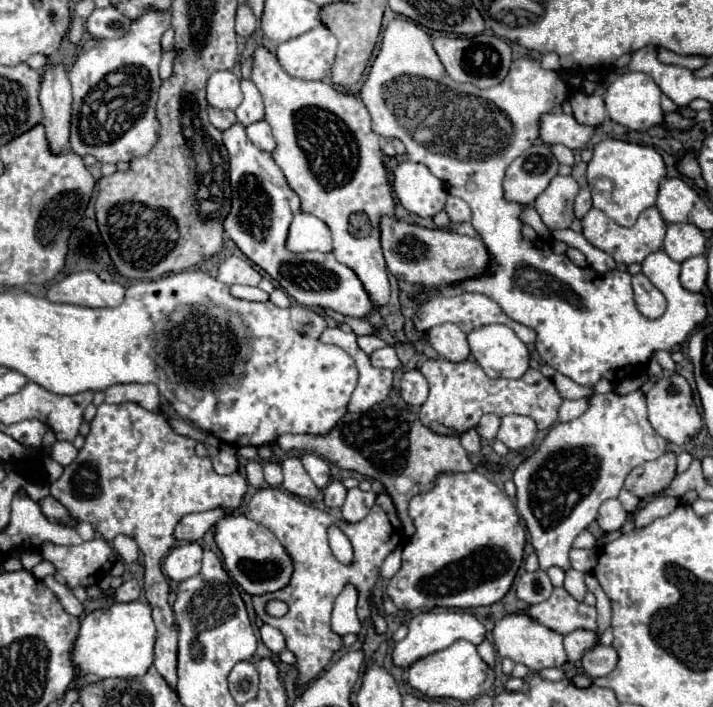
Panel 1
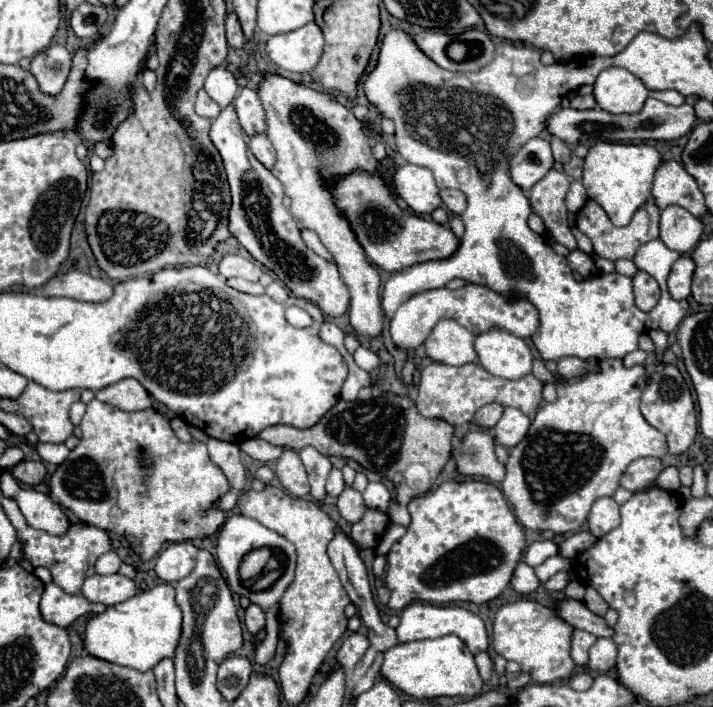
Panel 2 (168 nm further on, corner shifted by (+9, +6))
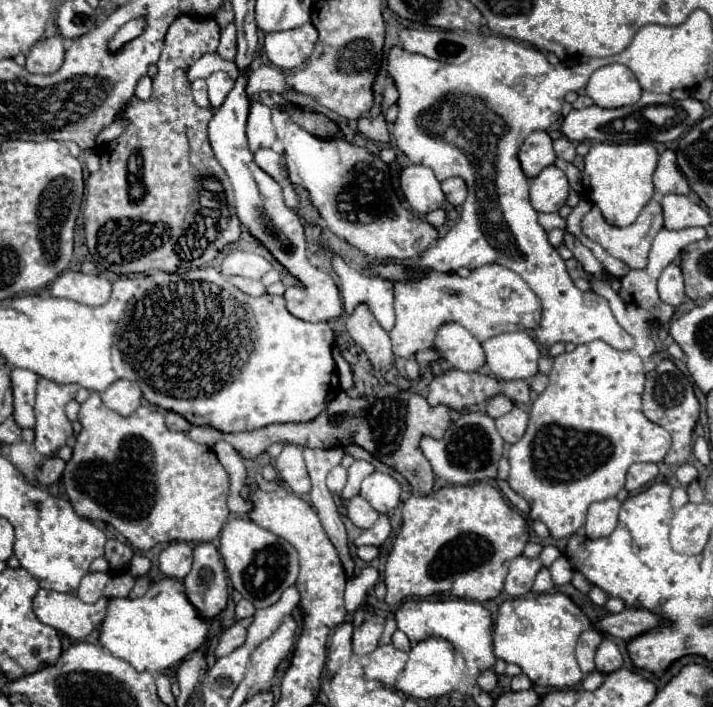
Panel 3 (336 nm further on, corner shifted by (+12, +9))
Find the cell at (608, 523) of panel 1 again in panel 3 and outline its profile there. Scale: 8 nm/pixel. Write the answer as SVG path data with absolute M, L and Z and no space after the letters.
M606 499L600 503L592 503L588 509L586 517L586 535L590 539L600 539L608 537L618 521L618 511L620 511L620 501L618 499Z

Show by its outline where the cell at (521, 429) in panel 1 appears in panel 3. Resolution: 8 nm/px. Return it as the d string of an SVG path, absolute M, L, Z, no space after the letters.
M514 407L510 413L496 419L496 429L506 443L516 443L528 425L528 413L520 407Z

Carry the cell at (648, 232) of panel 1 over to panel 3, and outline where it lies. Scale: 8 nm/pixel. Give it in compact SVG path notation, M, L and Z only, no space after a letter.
M654 199L642 209L640 217L638 217L632 225L622 227L622 229L620 229L620 227L614 227L614 225L610 225L610 223L606 223L604 217L602 217L602 213L600 213L600 209L598 209L596 205L592 205L592 209L590 209L590 211L584 215L584 219L582 219L582 233L588 235L592 241L600 243L612 257L624 261L630 269L642 269L642 267L646 267L648 251L650 251L652 239L656 237L656 233L658 233L662 227L664 227L662 207L660 207L660 203L654 201Z

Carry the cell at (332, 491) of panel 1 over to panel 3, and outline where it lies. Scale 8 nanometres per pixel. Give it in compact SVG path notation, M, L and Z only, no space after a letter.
M336 465L328 473L328 489L330 489L330 493L340 493L344 489L344 485L346 485L346 479L348 479L346 469L342 465Z

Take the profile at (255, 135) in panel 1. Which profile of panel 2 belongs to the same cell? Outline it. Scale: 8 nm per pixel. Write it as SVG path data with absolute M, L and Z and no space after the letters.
M255 134L249 138L249 150L255 154L255 158L265 166L271 168L275 164L275 148L269 142L265 134Z

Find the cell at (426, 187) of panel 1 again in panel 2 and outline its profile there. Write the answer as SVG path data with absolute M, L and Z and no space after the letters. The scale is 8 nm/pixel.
M405 164L395 170L393 176L397 194L407 202L415 214L431 214L441 206L439 188L429 168Z

